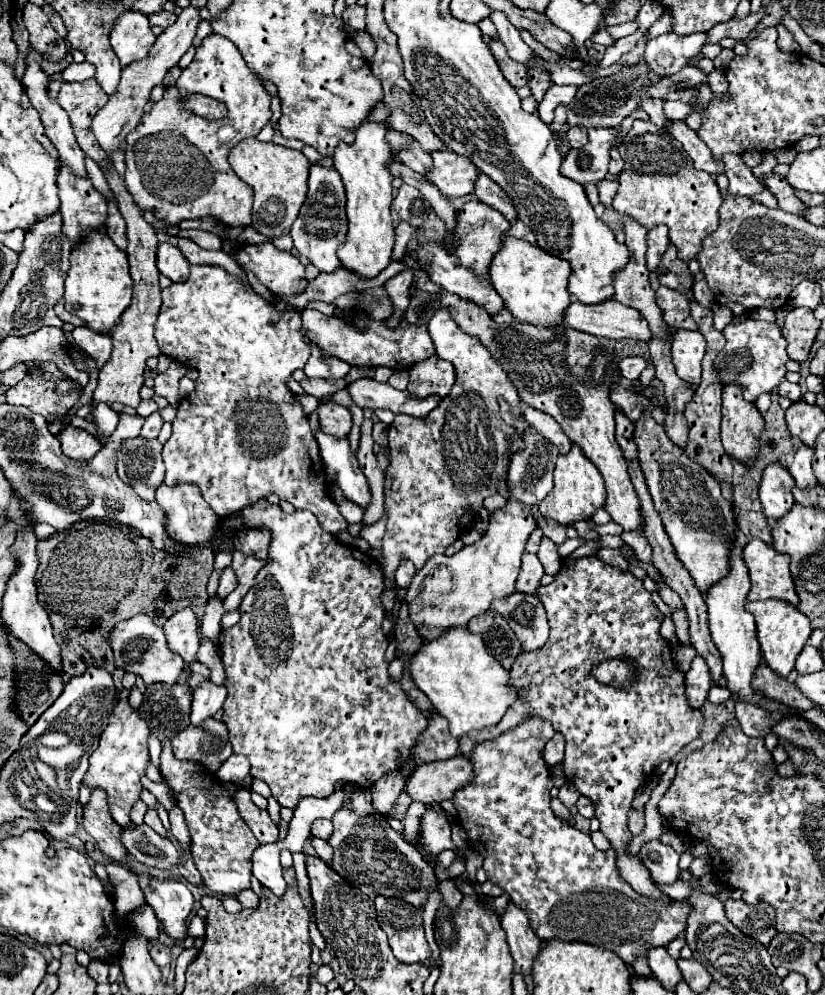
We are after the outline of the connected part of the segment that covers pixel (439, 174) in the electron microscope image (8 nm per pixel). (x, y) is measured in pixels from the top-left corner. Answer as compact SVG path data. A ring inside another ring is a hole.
M452 150L432 152L434 168L426 178L438 186L438 190L448 198L458 198L474 192L474 184L478 178L478 168L468 162L468 158L458 156Z

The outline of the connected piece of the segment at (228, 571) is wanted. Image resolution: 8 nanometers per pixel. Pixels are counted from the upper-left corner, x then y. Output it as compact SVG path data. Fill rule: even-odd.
M228 566L228 568L224 568L224 572L222 572L220 586L218 586L218 596L220 596L220 598L226 598L234 588L236 588L236 574L234 574L234 570Z

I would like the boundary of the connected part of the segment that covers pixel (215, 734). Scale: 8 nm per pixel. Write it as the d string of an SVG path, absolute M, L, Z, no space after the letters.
M206 718L200 726L188 726L174 736L174 756L196 762L216 772L232 754L226 726L216 718Z

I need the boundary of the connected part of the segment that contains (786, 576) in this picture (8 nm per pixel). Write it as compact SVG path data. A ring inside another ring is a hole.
M752 538L744 546L744 562L750 570L752 588L748 600L784 600L798 606L798 594L788 570L790 558L778 554L772 546L764 544L760 538Z

